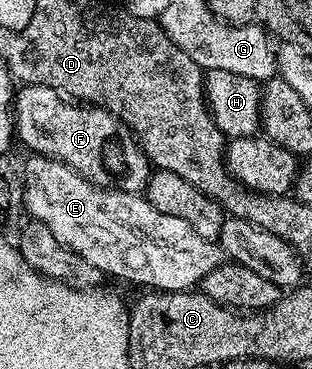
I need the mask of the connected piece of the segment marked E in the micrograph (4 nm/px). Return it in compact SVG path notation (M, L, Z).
M40 155L30 158L25 165L25 205L29 208L28 216L43 223L55 235L55 239L59 239L59 243L87 259L91 267L99 267L106 278L134 281L153 291L184 293L200 286L203 278L222 264L223 254L217 241L208 241L203 239L203 235L195 235L195 231L191 231L183 219L175 219L175 215L163 215L163 211L155 211L155 207L151 207L149 200L141 193L104 189L61 161Z

